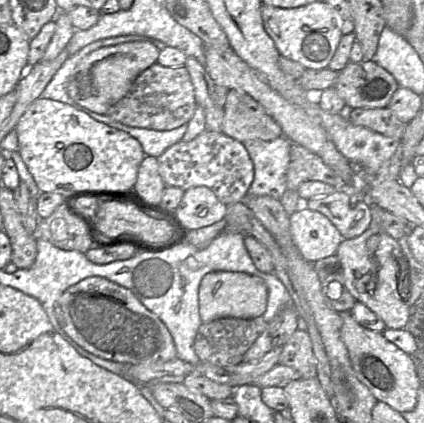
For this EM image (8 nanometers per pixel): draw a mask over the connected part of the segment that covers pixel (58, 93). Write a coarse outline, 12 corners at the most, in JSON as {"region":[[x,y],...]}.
{"region":[[146,35],[116,36],[92,42],[70,55],[41,93],[74,108],[68,95],[69,78],[85,56],[99,48],[135,41],[166,45]]}

